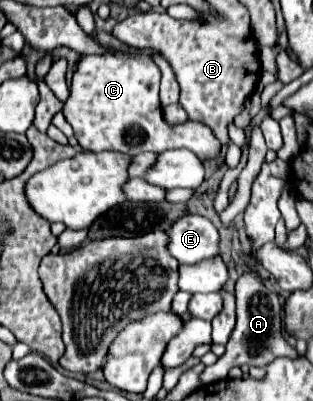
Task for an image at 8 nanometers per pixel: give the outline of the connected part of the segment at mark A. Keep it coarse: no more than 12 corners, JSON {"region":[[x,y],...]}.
{"region":[[264,278],[236,282],[236,328],[226,354],[202,372],[220,382],[234,366],[296,358],[282,334],[280,300]]}

